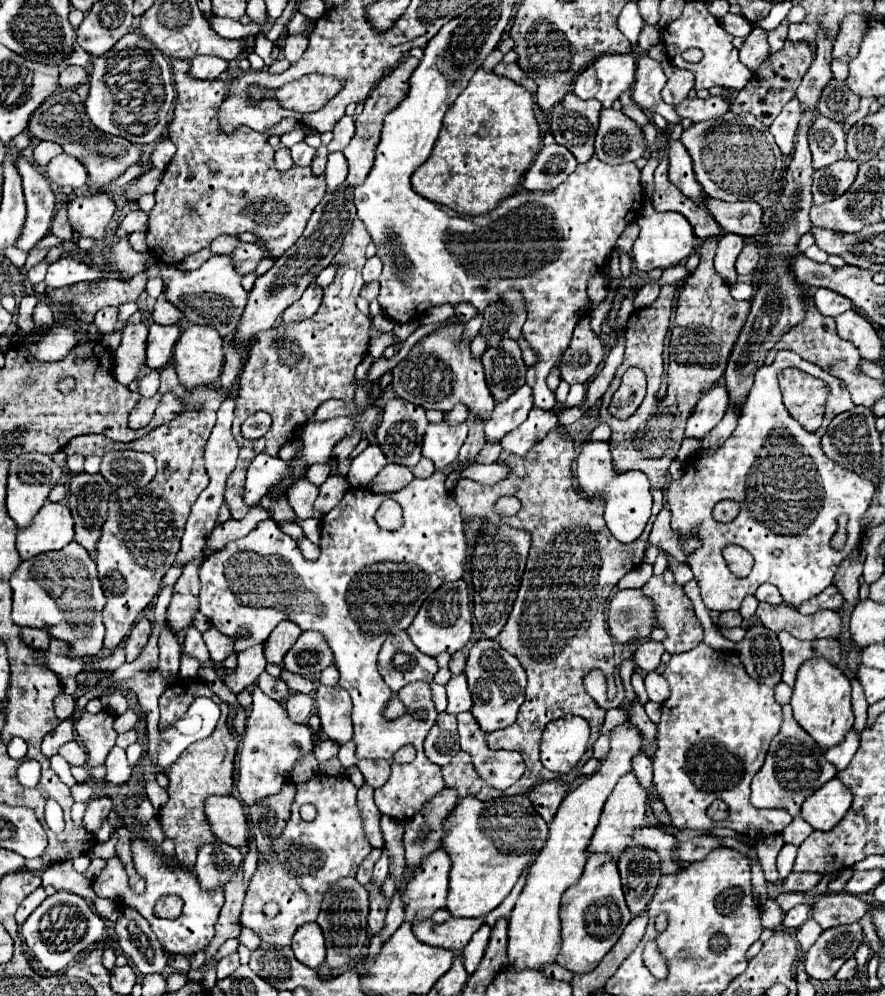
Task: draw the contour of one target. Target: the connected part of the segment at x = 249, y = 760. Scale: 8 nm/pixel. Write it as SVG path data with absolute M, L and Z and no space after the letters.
M259 686L251 690L253 704L247 714L247 730L243 734L241 754L239 754L239 780L237 790L243 804L255 804L257 800L277 794L281 786L289 780L293 764L313 750L313 732L309 726L293 724L285 708L271 698L267 698Z

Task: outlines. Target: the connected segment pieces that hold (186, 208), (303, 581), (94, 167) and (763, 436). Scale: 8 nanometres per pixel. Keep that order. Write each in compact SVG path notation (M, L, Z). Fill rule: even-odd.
M173 58L173 76L175 76L173 80L175 80L177 98L175 98L173 120L169 124L169 138L177 146L177 152L169 162L165 176L155 190L157 204L149 214L147 246L153 254L157 254L157 258L163 264L179 264L185 256L201 248L209 248L209 244L220 235L251 232L263 242L267 258L275 262L303 234L311 212L325 196L325 190L327 190L325 176L317 178L311 172L311 168L301 168L301 166L293 166L287 172L279 172L275 168L273 148L267 144L267 138L271 134L283 134L295 128L295 122L297 122L295 118L285 118L277 126L265 132L255 132L247 126L241 126L235 132L225 134L217 122L219 120L217 112L228 93L228 87L220 78L197 80L189 76L189 66L191 66L189 60Z
M435 472L431 478L411 480L403 490L399 490L395 494L373 494L373 492L367 492L365 488L351 488L349 494L345 494L343 500L331 510L333 514L329 512L323 518L321 542L319 542L321 556L317 562L305 560L297 542L291 536L283 534L275 520L267 518L267 520L259 522L257 528L251 530L245 538L233 540L223 550L209 554L199 568L201 614L207 616L209 622L221 634L225 634L229 638L233 638L241 626L249 628L249 632L251 632L249 638L237 638L235 652L243 652L255 644L263 644L281 620L291 620L301 630L323 630L323 634L335 654L335 666L341 672L339 686L345 688L353 700L353 726L355 726L353 740L357 744L359 760L363 760L363 758L391 760L393 754L401 746L405 746L405 744L415 746L415 750L417 750L415 762L391 764L391 770L393 770L391 777L385 785L375 790L375 804L381 810L381 814L387 814L399 822L407 822L413 814L417 814L417 810L421 810L421 806L433 794L437 794L445 786L445 782L441 778L441 768L437 764L433 764L423 754L423 740L427 738L431 726L435 724L437 710L431 700L429 684L417 681L407 684L399 692L399 698L405 704L409 714L395 722L385 720L383 708L387 706L393 692L383 682L381 674L377 672L377 652L387 636L405 630L413 622L419 606L431 592L435 592L443 582L459 580L465 572L467 542L465 542L465 534L463 534L463 520L461 520L459 506L457 506L453 494L445 486L445 478L447 476L443 472ZM385 498L397 500L403 508L403 528L397 532L381 530L373 520L373 514L377 512L379 504ZM421 708L429 712L427 722L419 722L413 718L413 712L421 710Z
M57 90L53 96L49 96L31 116L27 130L31 136L35 136L39 140L49 140L49 142L61 144L61 148L67 154L75 156L89 170L89 176L91 176L89 186L93 190L107 186L111 180L121 176L129 166L137 164L139 156L141 156L137 146L129 144L125 138L105 134L99 128L91 126L83 100L75 94L75 90Z
M779 352L771 366L761 366L755 372L755 384L749 390L749 396L741 408L739 424L737 424L735 432L715 452L697 452L687 462L683 476L669 484L671 528L679 530L679 532L689 532L691 528L697 528L701 534L701 548L693 556L689 556L689 566L691 566L695 578L699 580L701 598L709 610L717 610L717 612L739 610L743 598L747 594L755 594L755 590L763 582L775 584L781 590L781 596L789 606L799 606L801 602L823 592L831 584L831 580L837 572L837 566L851 552L857 550L859 538L861 538L859 520L861 520L861 498L863 498L865 486L849 486L849 472L843 470L833 460L829 460L825 456L825 452L821 450L821 436L825 434L831 418L849 410L849 398L851 398L849 390L841 384L839 378L831 376L829 372L821 370L815 364L805 362L803 358L799 358L793 352ZM783 368L799 368L799 370L805 370L807 374L821 378L825 384L831 384L831 396L825 402L825 420L823 420L821 430L817 430L817 434L805 434L805 430L801 430L801 424L795 422L793 418L789 418L785 406L781 404L777 374ZM725 498L731 498L731 500L739 502L739 506L741 506L739 516L731 524L721 524L721 522L713 520L713 506ZM841 514L849 516L847 544L843 550L833 550L829 542L835 534L837 518ZM729 544L743 546L755 558L755 566L753 566L751 574L743 580L735 578L729 572L729 568L721 556L723 548ZM773 550L779 550L781 554L773 556Z

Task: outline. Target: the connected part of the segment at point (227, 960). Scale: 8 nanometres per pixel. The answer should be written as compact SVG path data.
M231 954L231 956L221 958L219 964L217 964L217 980L229 978L237 968L239 968L239 956L237 954Z

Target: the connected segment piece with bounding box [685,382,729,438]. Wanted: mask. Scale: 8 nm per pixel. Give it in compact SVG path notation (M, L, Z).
M719 382L707 394L703 394L701 400L697 402L695 410L691 412L691 416L687 420L685 436L703 438L709 430L713 430L719 424L719 420L723 418L727 406L729 406L727 386Z

